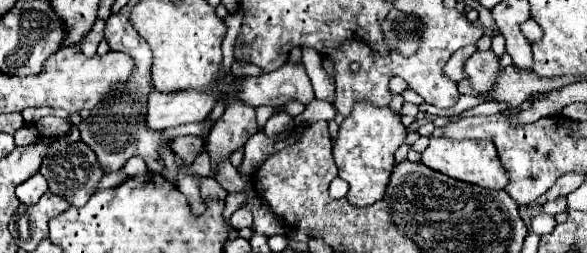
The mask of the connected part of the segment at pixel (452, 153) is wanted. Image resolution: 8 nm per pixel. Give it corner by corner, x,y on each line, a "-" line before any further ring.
432,136
428,148
422,152
422,162
428,168
448,174
450,178
478,184
478,186
490,188
490,190
504,190
504,186
508,182
502,162
496,154
496,146
490,140
450,140
446,136
438,136
438,138

